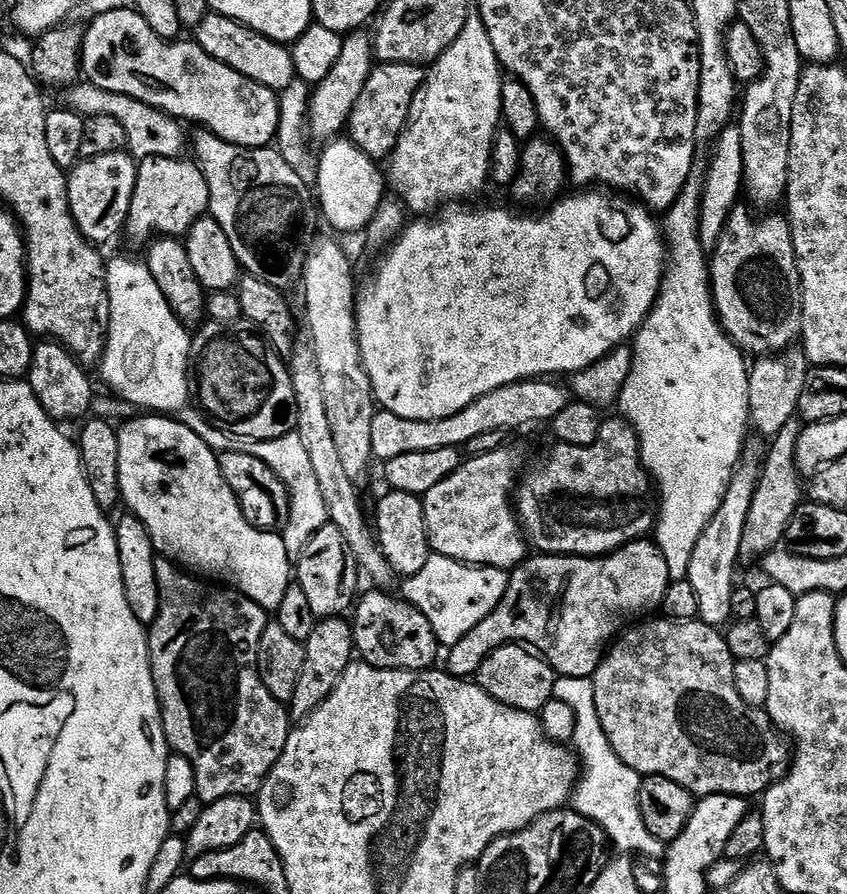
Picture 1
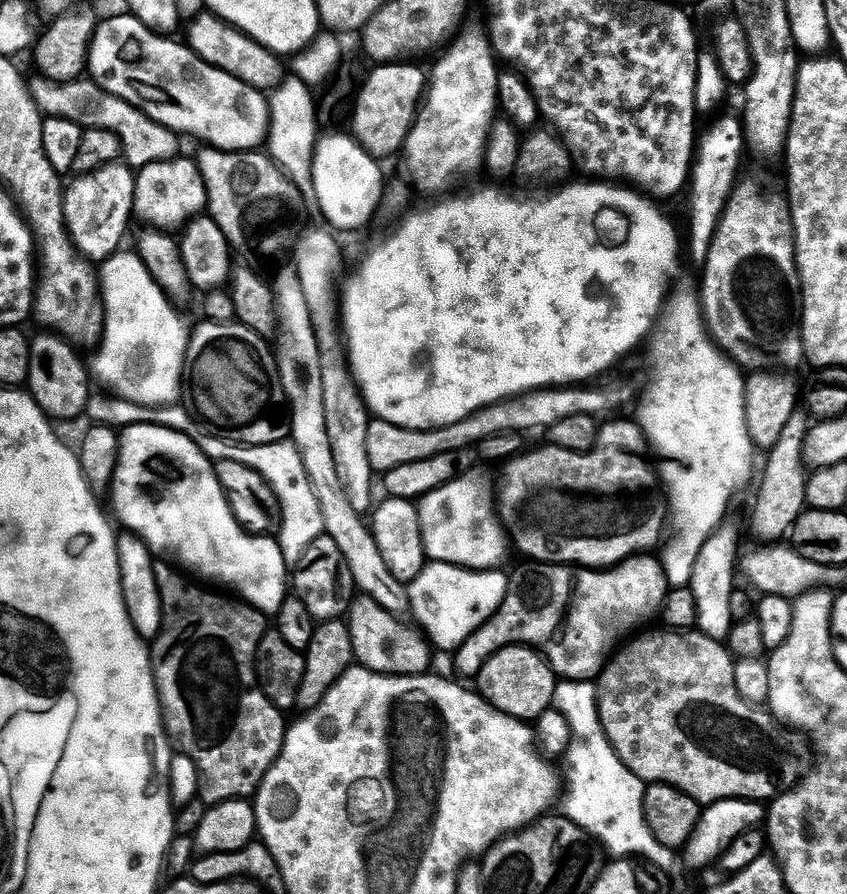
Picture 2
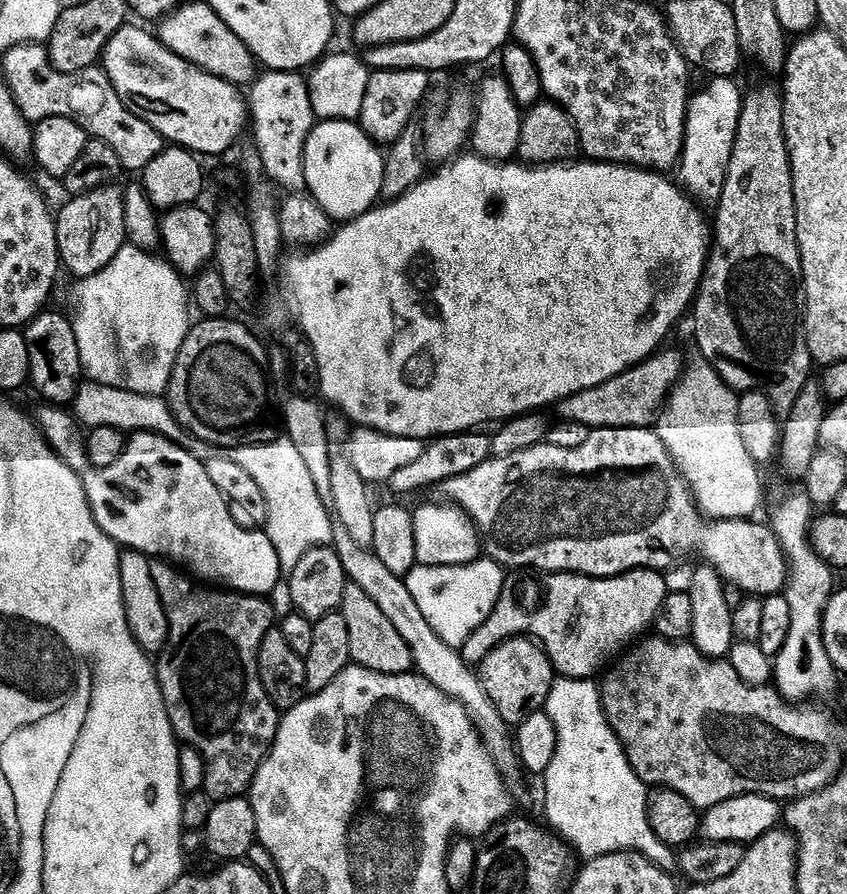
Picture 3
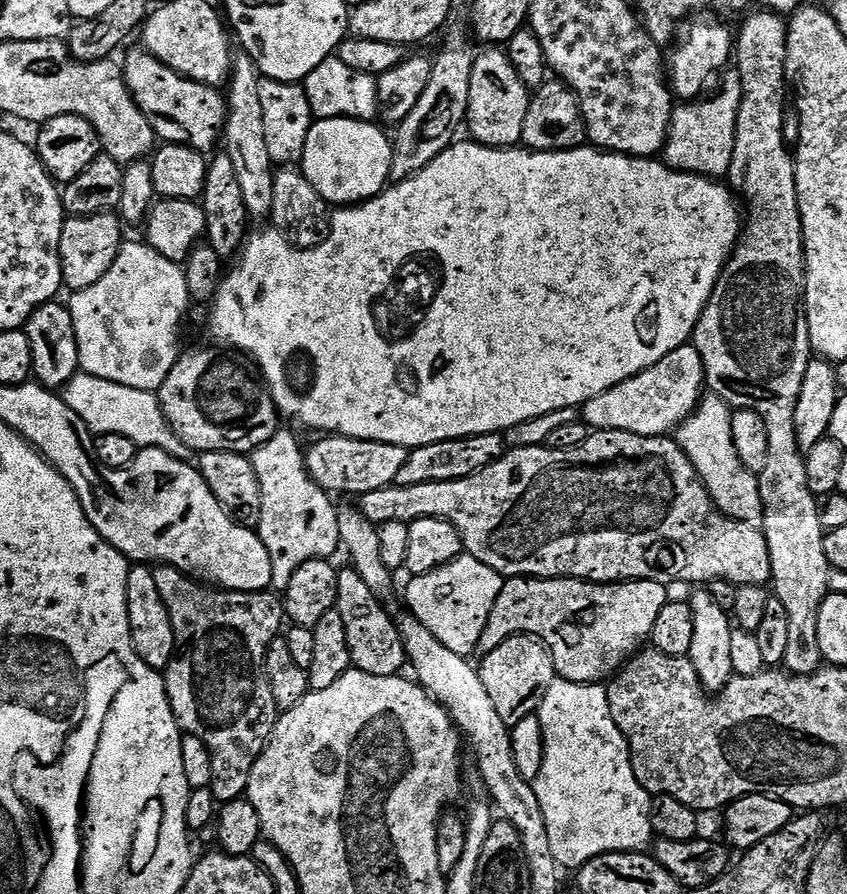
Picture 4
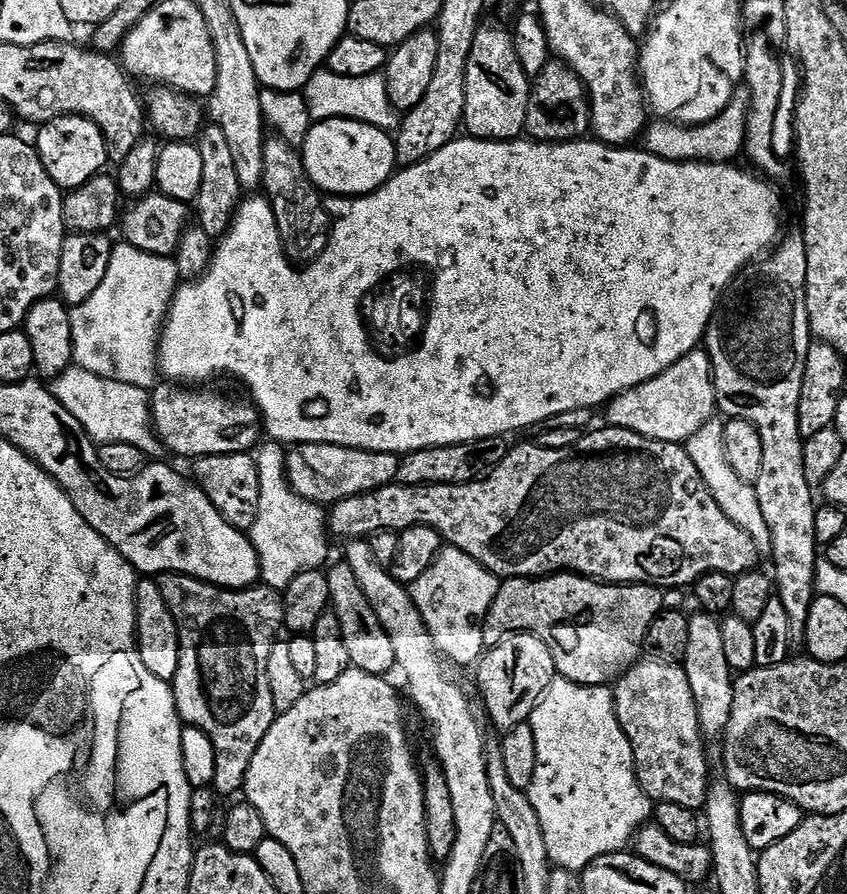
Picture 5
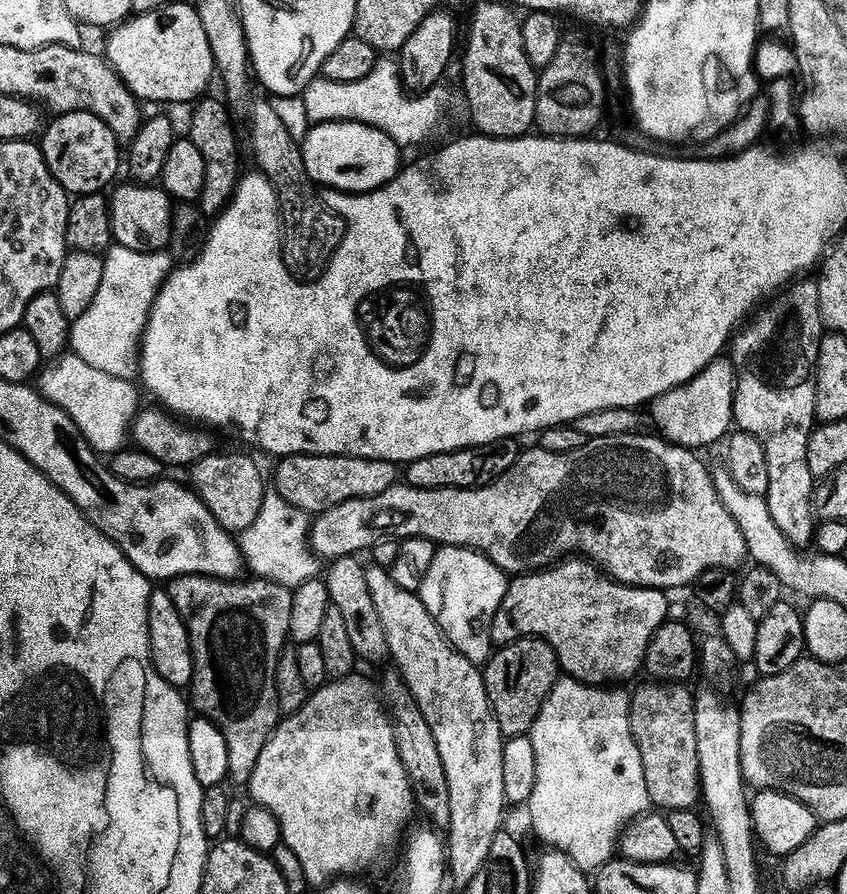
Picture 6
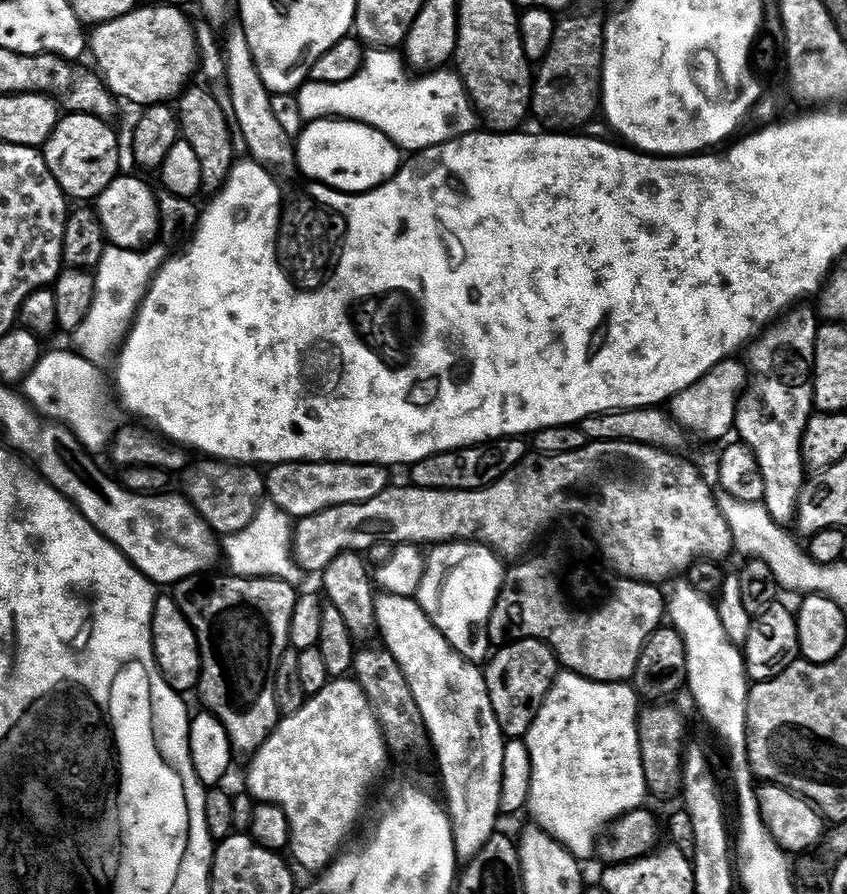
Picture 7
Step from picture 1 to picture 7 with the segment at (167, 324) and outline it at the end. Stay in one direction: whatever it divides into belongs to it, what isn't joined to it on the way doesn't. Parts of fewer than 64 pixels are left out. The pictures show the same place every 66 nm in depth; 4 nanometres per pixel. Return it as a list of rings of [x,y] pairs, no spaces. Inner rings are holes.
[[[108,246],[100,255],[100,262],[94,268],[96,289],[92,295],[92,305],[86,318],[77,326],[74,333],[75,351],[85,356],[91,364],[107,365],[107,360],[111,361],[124,347],[128,331],[140,312],[140,299],[148,293],[152,279],[169,259],[170,253],[160,247],[149,246],[143,250],[137,250]]]

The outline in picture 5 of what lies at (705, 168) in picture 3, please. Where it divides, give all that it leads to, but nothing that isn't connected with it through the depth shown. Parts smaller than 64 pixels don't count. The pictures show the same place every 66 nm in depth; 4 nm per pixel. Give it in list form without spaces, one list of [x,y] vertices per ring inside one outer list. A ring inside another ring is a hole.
[[[739,85],[735,94],[732,95],[731,102],[728,103],[726,110],[708,123],[697,125],[680,125],[672,120],[656,120],[647,125],[642,136],[643,149],[652,156],[660,157],[666,161],[678,161],[680,163],[713,163],[724,164],[735,161],[736,156],[743,151],[745,140],[745,126],[748,121],[750,108],[750,90],[747,85]]]

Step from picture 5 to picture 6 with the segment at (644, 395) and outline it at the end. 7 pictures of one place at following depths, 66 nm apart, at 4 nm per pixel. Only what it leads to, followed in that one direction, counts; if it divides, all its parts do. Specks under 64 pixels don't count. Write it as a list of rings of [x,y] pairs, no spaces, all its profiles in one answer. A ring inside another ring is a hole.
[[[713,362],[704,369],[703,372],[697,373],[687,383],[679,387],[670,389],[664,396],[659,396],[652,400],[650,410],[652,410],[652,420],[657,424],[659,435],[663,439],[680,445],[681,448],[689,450],[701,450],[707,444],[716,444],[729,435],[733,427],[732,419],[732,395],[735,392],[734,372],[727,363]]]

